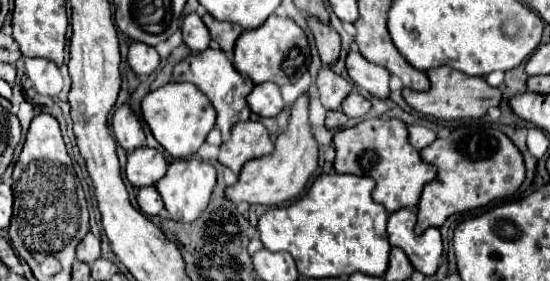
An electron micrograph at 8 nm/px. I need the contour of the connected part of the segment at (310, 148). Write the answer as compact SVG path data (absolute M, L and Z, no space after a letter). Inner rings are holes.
M303 93L291 105L289 125L277 137L275 151L261 159L251 159L249 163L245 163L237 185L227 187L225 195L237 205L243 201L245 203L261 203L261 205L279 205L283 201L289 201L303 191L305 183L315 173L317 155L319 155L319 145L317 145L311 125L309 125L309 95Z

